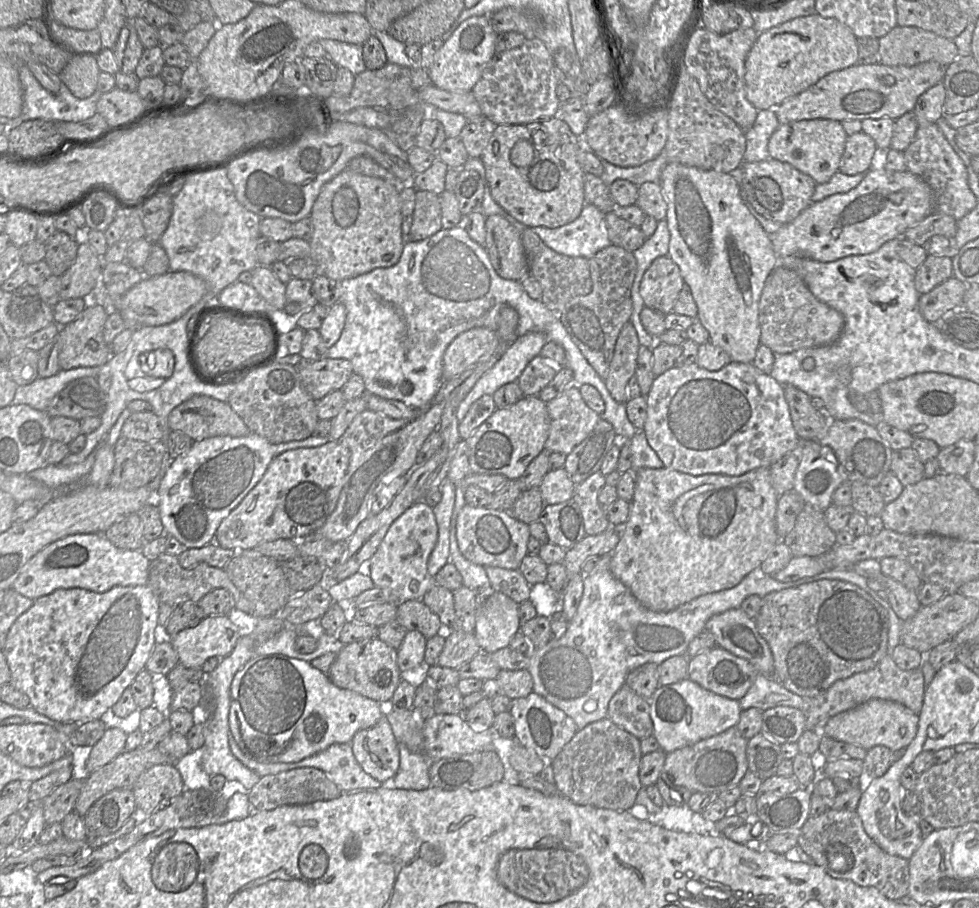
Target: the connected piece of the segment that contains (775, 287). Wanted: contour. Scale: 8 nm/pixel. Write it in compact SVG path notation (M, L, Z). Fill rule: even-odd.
M778 264L768 276L761 294L759 323L762 345L768 346L774 353L790 353L834 343L844 328L844 317L839 311L820 301L795 271Z

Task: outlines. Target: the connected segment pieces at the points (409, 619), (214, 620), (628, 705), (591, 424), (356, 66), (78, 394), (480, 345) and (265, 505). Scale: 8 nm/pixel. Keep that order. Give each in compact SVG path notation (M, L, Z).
M408 600L396 607L395 620L407 631L418 631L426 639L443 634L439 617L422 600Z
M206 616L197 626L180 631L171 643L179 663L202 669L210 657L229 655L239 637L238 626L227 616Z
M626 685L609 701L607 717L639 740L653 736L648 699L639 696Z
M571 385L546 402L550 426L544 449L568 454L580 444L601 419L583 399L581 385Z
M321 39L318 42L327 52L329 59L338 67L348 69L354 75L367 69L362 58L362 45L331 39Z
M86 376L70 382L53 397L43 411L50 417L65 417L80 421L99 417L105 407L105 392L95 378Z
M475 327L460 333L448 345L442 360L443 379L449 380L491 355L500 343L497 333Z
M339 439L317 447L290 449L276 455L258 484L219 525L215 542L224 549L244 551L278 539L299 540L313 534L334 510L348 468L350 451Z

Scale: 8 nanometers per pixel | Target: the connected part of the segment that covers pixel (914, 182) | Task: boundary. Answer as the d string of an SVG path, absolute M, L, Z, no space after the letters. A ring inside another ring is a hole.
M869 169L858 186L848 192L833 194L812 202L795 219L781 225L774 234L770 234L770 237L778 257L802 256L820 262L832 262L851 255L875 252L886 242L902 237L908 228L933 212L935 212L934 193L923 179L908 171Z

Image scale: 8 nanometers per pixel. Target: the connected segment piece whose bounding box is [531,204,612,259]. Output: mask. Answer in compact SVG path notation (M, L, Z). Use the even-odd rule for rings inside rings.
M586 204L580 215L572 222L557 228L536 226L532 231L539 236L542 242L555 252L569 257L592 258L598 251L612 245L604 215L592 204Z

